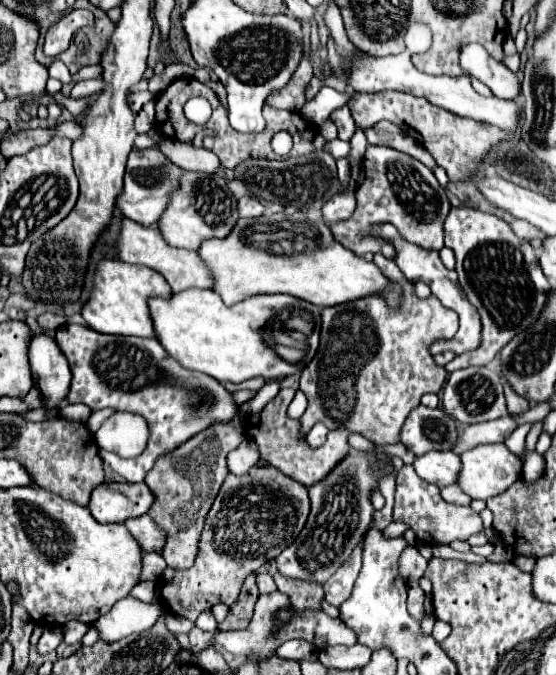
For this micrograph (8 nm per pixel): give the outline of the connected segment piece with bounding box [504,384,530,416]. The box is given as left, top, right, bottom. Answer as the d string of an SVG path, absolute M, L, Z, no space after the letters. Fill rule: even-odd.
M504 384L504 394L506 394L506 404L508 404L508 412L512 414L512 416L518 416L518 414L522 414L522 412L526 412L530 406L528 406L528 402L522 398L522 396L518 396L508 384Z

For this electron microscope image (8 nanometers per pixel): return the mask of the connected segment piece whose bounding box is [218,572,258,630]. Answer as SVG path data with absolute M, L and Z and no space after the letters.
M252 572L244 586L242 592L238 596L238 600L230 606L230 612L226 616L226 620L222 624L218 624L218 630L238 630L238 628L246 628L252 612L254 612L254 604L258 600L258 588L256 588L256 574Z

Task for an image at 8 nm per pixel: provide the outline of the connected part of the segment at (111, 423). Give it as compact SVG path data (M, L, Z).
M114 412L96 432L96 444L122 458L134 458L146 448L148 424L132 412Z

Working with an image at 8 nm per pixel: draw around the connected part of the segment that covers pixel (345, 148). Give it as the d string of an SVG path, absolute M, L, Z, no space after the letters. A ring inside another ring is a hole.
M336 138L336 140L332 140L332 142L328 142L324 148L332 154L332 158L334 158L334 160L338 160L338 158L346 158L346 156L348 156L348 152L350 152L350 144L342 140L338 140L338 138Z

